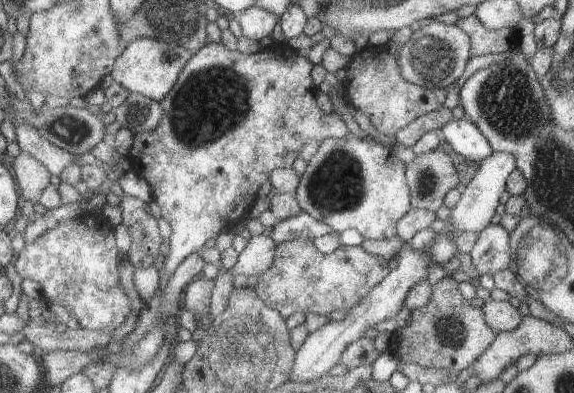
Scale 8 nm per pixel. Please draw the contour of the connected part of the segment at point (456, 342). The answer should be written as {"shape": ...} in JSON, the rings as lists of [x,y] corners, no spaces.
{"shape":[[[448,274],[431,286],[430,300],[422,307],[412,309],[410,319],[404,328],[396,330],[390,340],[390,348],[399,358],[398,370],[402,363],[410,363],[419,367],[446,369],[454,373],[464,373],[494,340],[495,332],[484,322],[480,308],[472,307],[468,299],[464,299],[458,291],[458,282]]]}

